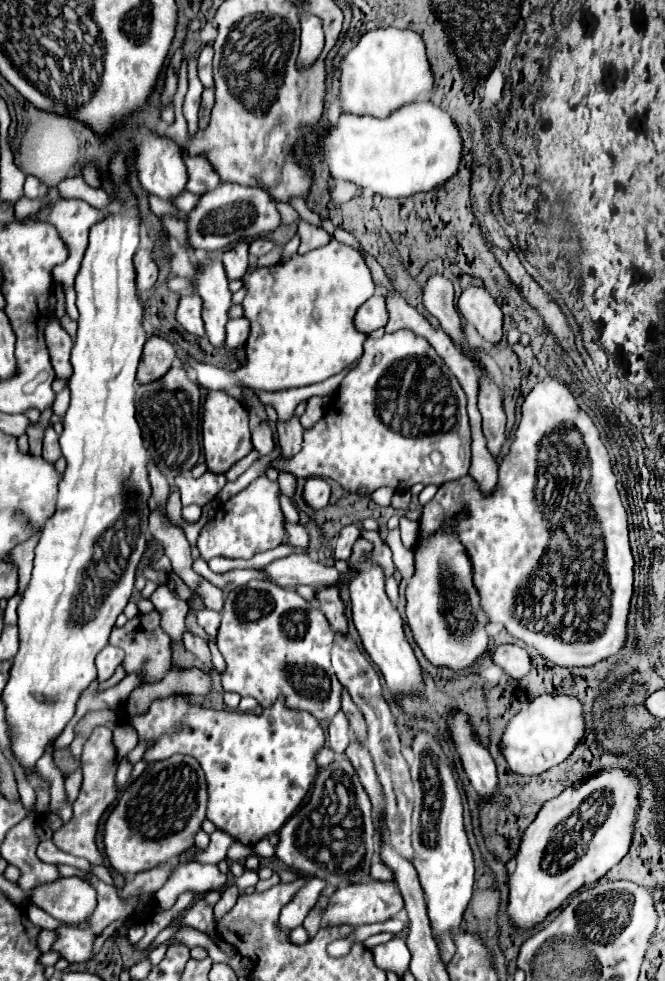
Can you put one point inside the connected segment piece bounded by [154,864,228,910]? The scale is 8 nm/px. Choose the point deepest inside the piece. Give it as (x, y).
(199, 878)

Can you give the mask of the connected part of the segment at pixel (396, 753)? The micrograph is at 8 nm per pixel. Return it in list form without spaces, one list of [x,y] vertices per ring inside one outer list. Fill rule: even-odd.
[[[340,636],[334,638],[334,646],[332,646],[332,666],[336,672],[336,678],[344,684],[344,688],[348,690],[348,694],[352,696],[354,704],[360,708],[360,712],[364,714],[366,726],[368,726],[368,740],[366,740],[366,748],[372,756],[372,762],[376,766],[376,774],[378,780],[384,788],[384,796],[386,796],[386,828],[388,828],[388,838],[392,842],[392,846],[396,848],[396,852],[414,862],[414,850],[412,850],[412,842],[410,842],[410,818],[412,818],[412,802],[414,802],[414,792],[412,792],[412,780],[410,780],[410,770],[408,764],[400,752],[400,738],[398,738],[398,730],[396,730],[396,720],[390,712],[390,706],[386,704],[384,696],[382,696],[382,686],[380,686],[380,678],[376,674],[376,670],[372,668],[372,664],[366,660],[366,656],[358,650],[356,642],[350,636]]]

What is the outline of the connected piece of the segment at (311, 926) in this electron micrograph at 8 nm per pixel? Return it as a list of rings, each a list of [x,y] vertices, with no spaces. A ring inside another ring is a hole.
[[[320,898],[318,904],[310,910],[310,914],[308,914],[306,920],[304,920],[304,928],[306,928],[306,932],[308,932],[308,942],[316,936],[316,932],[318,932],[320,926],[322,926],[320,916],[322,916],[322,910],[326,908],[326,904],[328,904],[328,898]]]

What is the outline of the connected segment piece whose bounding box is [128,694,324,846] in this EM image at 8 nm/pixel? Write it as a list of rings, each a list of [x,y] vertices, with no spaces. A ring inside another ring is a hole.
[[[180,694],[166,700],[152,702],[150,710],[142,716],[128,718],[130,724],[138,730],[140,740],[156,740],[152,748],[146,750],[144,760],[156,762],[166,760],[174,754],[188,754],[196,758],[208,780],[208,812],[206,818],[218,828],[230,834],[242,846],[254,846],[262,838],[278,832],[284,822],[300,806],[302,798],[310,790],[316,778],[314,754],[324,746],[324,732],[316,718],[310,712],[292,710],[284,706],[284,700],[278,700],[274,706],[262,710],[260,714],[252,712],[218,712],[206,710],[202,706],[188,704]],[[176,724],[186,724],[186,728],[176,728]]]

